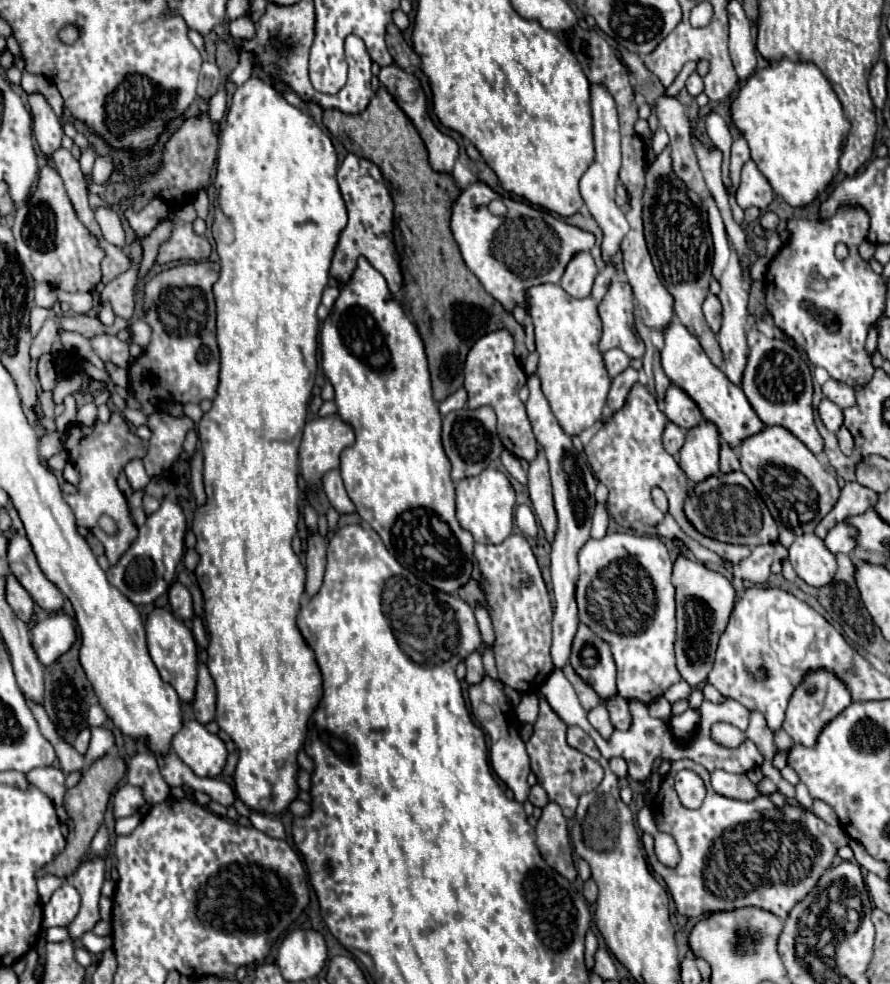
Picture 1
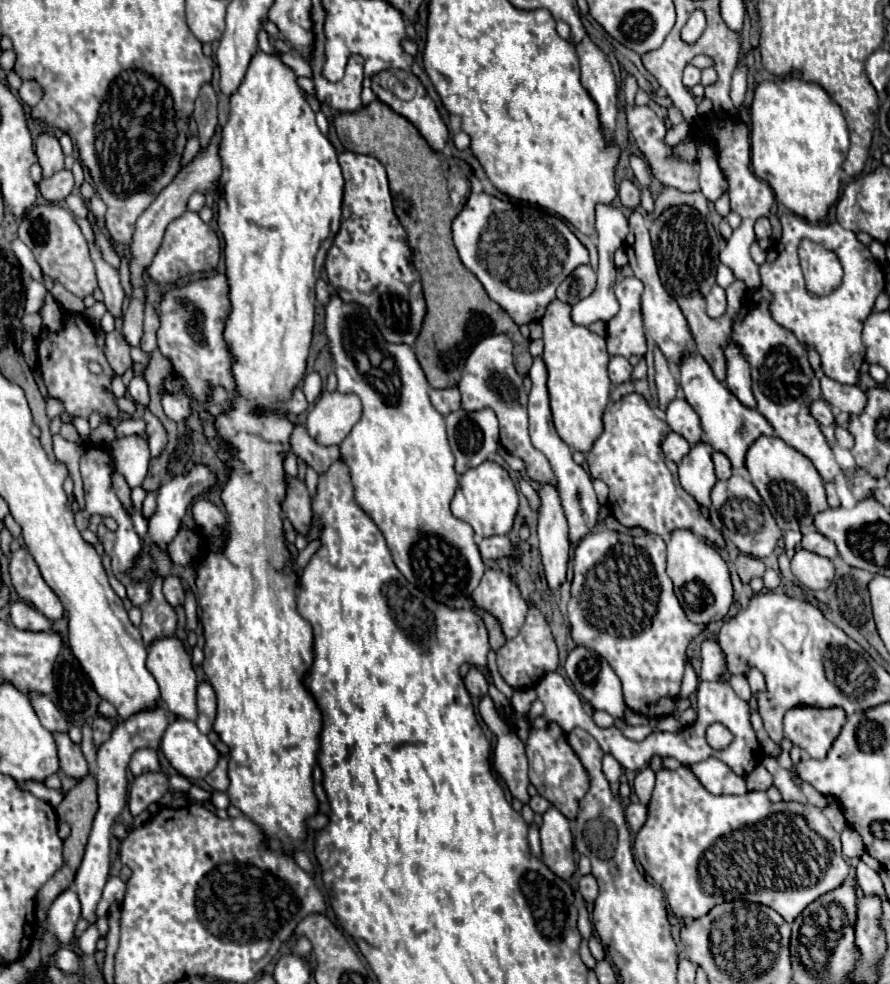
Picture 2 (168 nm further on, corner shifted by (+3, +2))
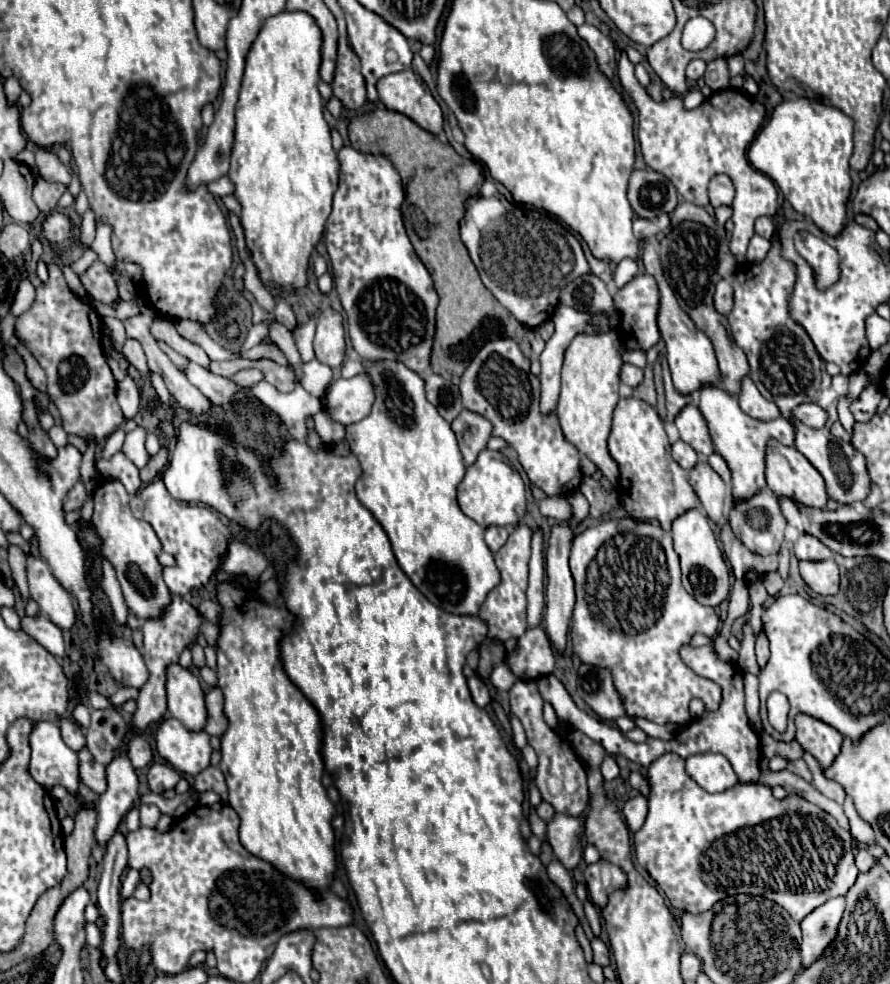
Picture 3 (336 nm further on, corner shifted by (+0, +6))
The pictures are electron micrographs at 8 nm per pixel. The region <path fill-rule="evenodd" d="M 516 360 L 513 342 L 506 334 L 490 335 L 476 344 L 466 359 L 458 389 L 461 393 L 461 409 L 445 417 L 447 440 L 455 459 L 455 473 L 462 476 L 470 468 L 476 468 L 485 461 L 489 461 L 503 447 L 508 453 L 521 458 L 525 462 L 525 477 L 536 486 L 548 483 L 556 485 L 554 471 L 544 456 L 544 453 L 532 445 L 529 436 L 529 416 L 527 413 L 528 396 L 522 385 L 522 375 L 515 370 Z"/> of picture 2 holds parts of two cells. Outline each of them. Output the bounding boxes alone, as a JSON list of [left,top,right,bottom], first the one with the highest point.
[[458,334,556,486],[445,408,500,476]]

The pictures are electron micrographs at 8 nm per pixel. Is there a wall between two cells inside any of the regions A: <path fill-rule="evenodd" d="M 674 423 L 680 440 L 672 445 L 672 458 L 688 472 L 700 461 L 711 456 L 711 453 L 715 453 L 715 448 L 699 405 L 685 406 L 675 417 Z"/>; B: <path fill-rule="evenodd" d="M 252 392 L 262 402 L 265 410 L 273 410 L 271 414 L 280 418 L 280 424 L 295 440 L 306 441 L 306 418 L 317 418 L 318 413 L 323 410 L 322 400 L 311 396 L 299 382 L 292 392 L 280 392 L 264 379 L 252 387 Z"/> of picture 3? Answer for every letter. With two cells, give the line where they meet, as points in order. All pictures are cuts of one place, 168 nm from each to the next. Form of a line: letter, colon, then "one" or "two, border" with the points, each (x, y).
A: two, border (680, 440), (685, 441), (703, 459)
B: one

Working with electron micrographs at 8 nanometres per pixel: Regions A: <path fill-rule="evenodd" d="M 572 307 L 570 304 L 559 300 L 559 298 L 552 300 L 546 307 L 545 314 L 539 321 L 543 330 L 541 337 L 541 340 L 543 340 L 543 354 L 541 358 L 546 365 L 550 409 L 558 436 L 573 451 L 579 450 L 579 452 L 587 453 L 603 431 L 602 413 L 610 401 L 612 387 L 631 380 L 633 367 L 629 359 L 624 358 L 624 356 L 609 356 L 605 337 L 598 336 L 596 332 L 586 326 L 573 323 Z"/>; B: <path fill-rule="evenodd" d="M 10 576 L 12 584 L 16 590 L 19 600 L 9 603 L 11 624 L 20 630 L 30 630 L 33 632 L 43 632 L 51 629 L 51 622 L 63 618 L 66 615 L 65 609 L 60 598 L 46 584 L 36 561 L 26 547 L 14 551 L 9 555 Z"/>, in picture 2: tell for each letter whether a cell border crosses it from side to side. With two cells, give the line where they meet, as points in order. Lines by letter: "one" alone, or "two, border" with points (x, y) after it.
A: two, border (611, 356), (606, 370), (612, 386)
B: two, border (20, 599), (30, 603), (51, 621)

